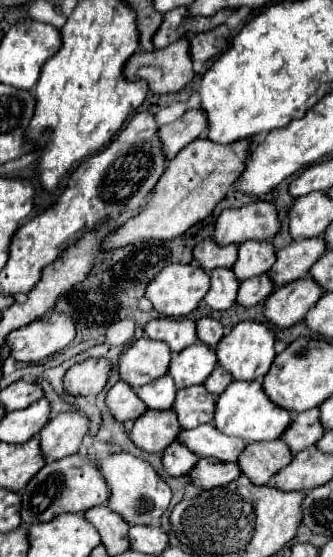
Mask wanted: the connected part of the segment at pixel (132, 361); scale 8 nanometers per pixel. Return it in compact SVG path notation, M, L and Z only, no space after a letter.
M143 336L121 354L117 370L121 374L121 380L131 384L133 388L139 388L167 374L169 362L171 362L169 346L161 340L151 340Z

